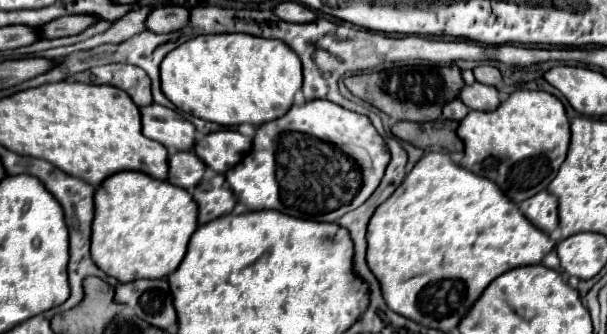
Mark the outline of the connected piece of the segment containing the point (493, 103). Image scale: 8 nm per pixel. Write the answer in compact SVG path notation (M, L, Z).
M474 83L474 85L464 85L460 89L458 99L468 107L468 109L476 109L476 111L494 111L500 105L498 99L498 91L494 87L482 85L482 83Z

